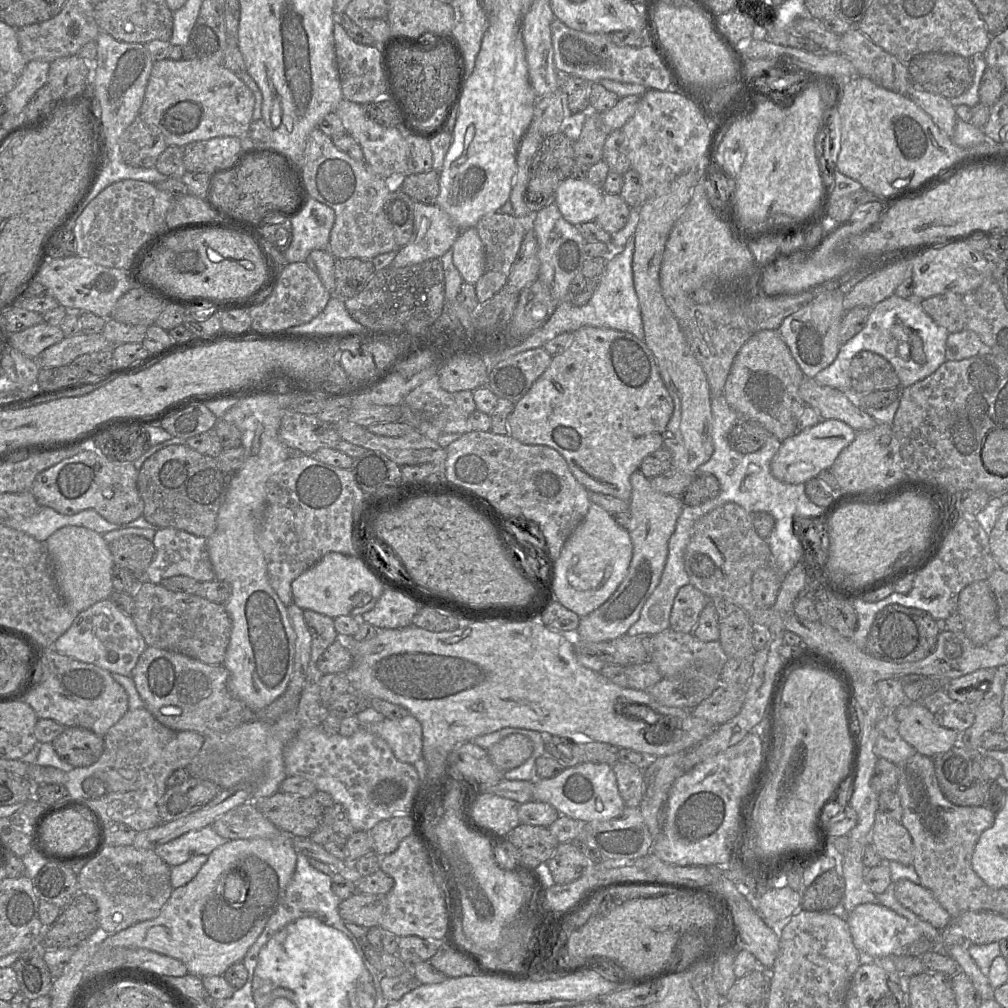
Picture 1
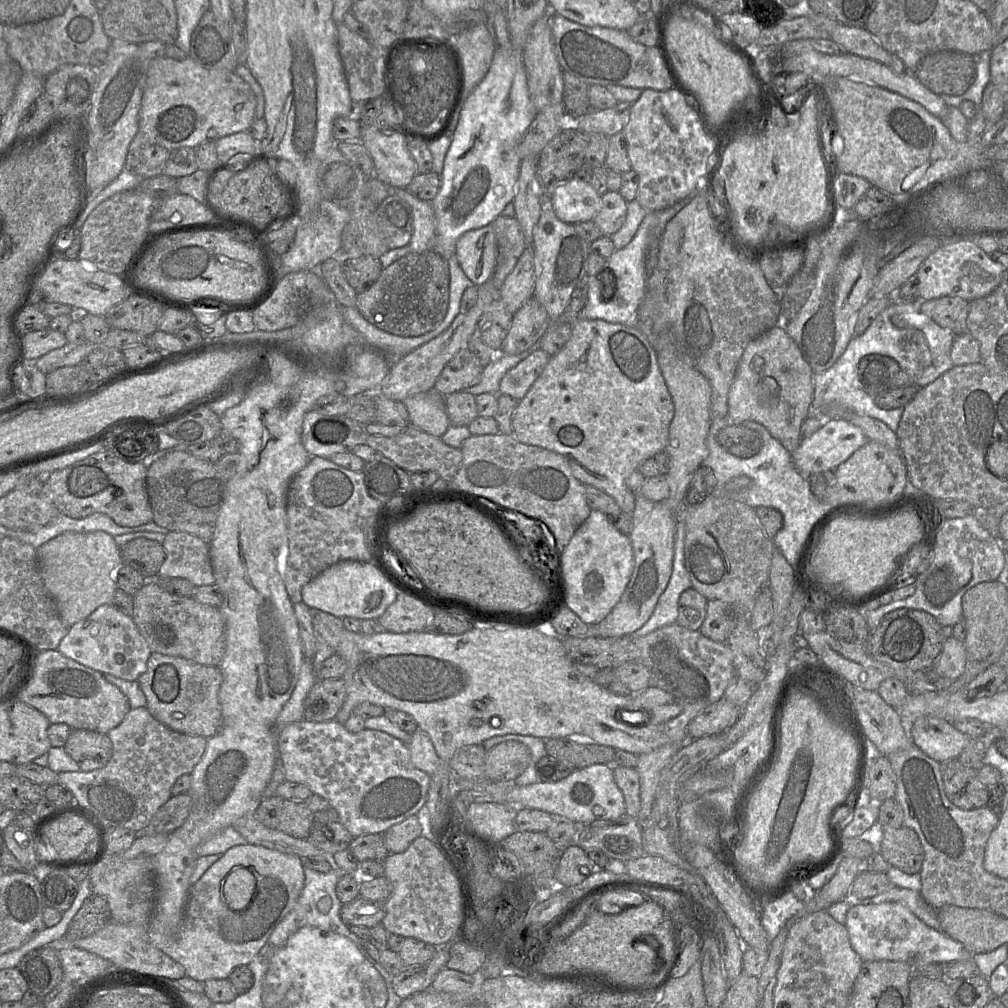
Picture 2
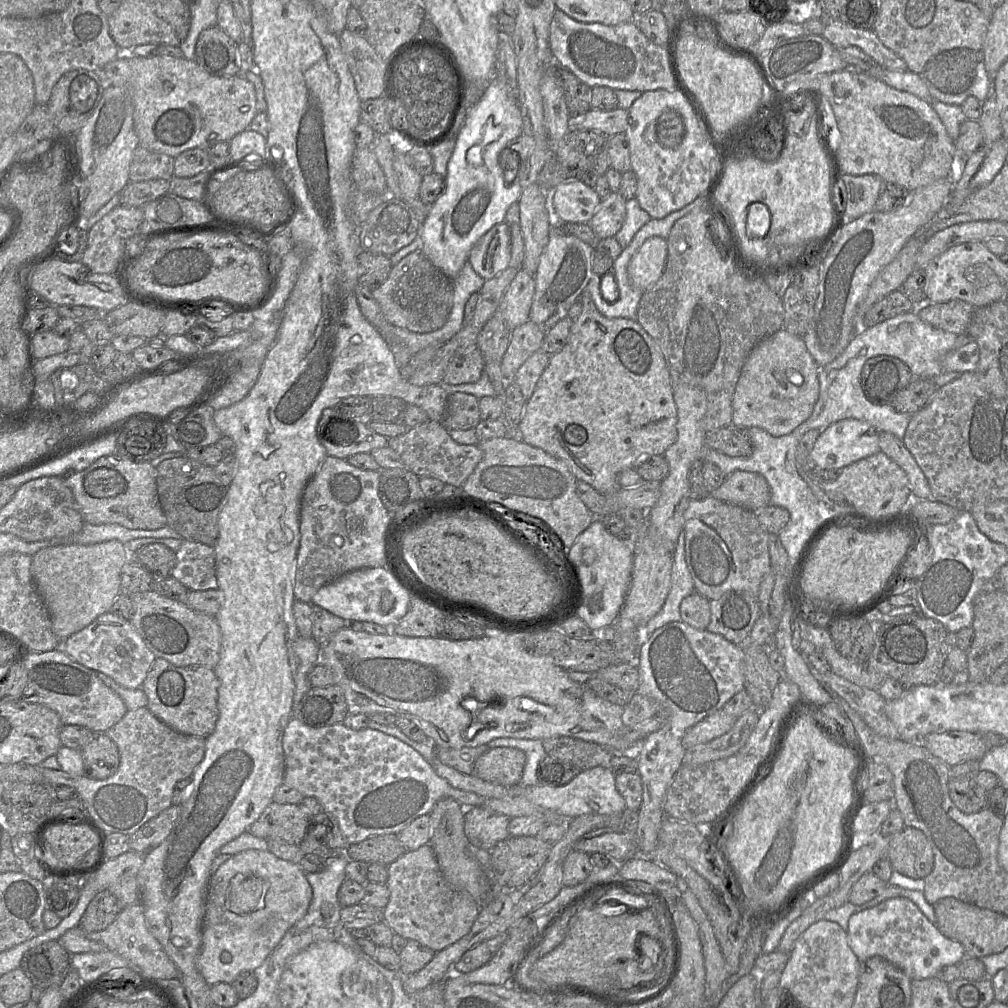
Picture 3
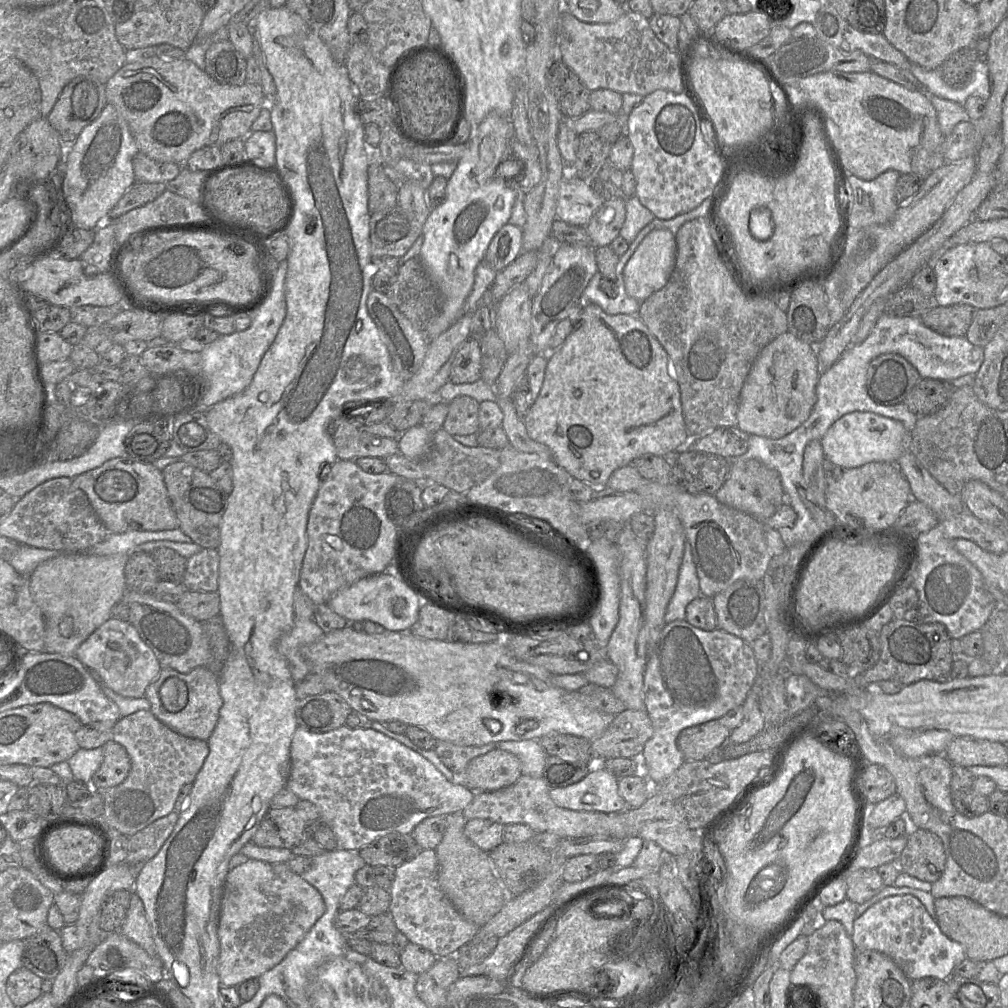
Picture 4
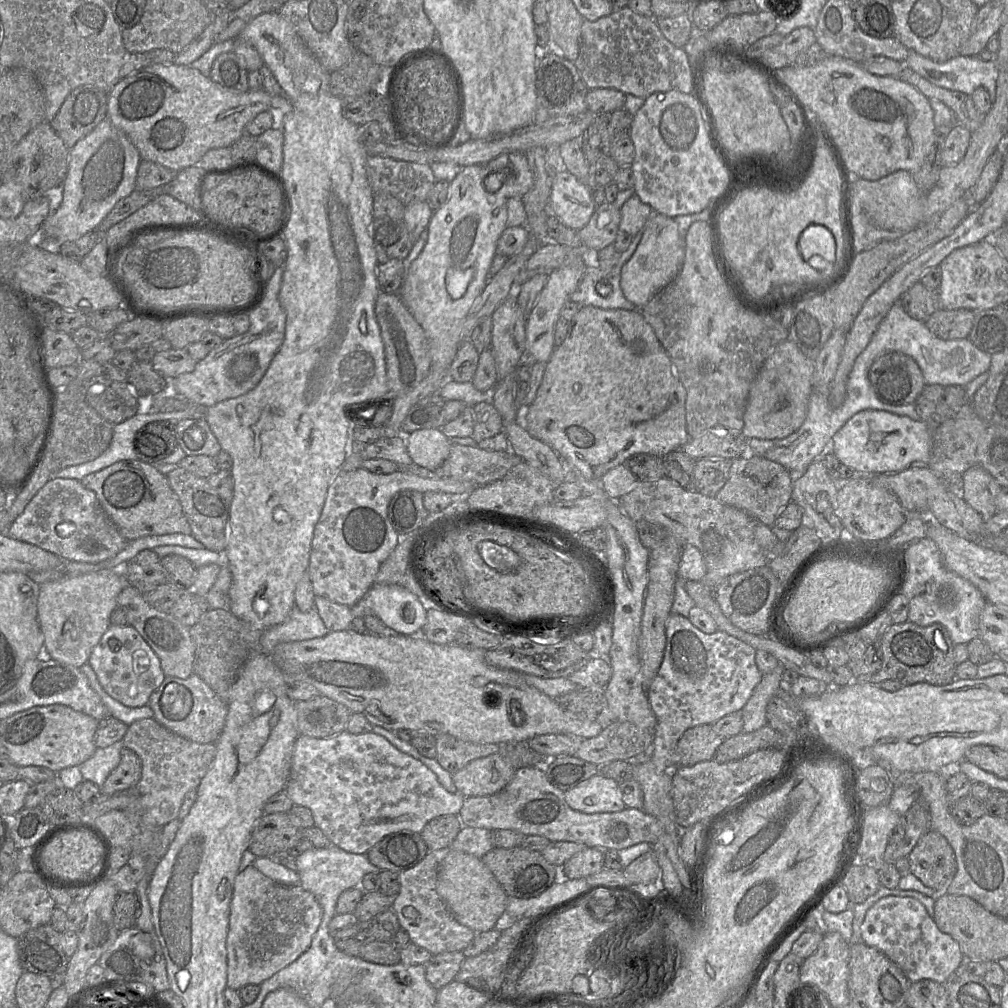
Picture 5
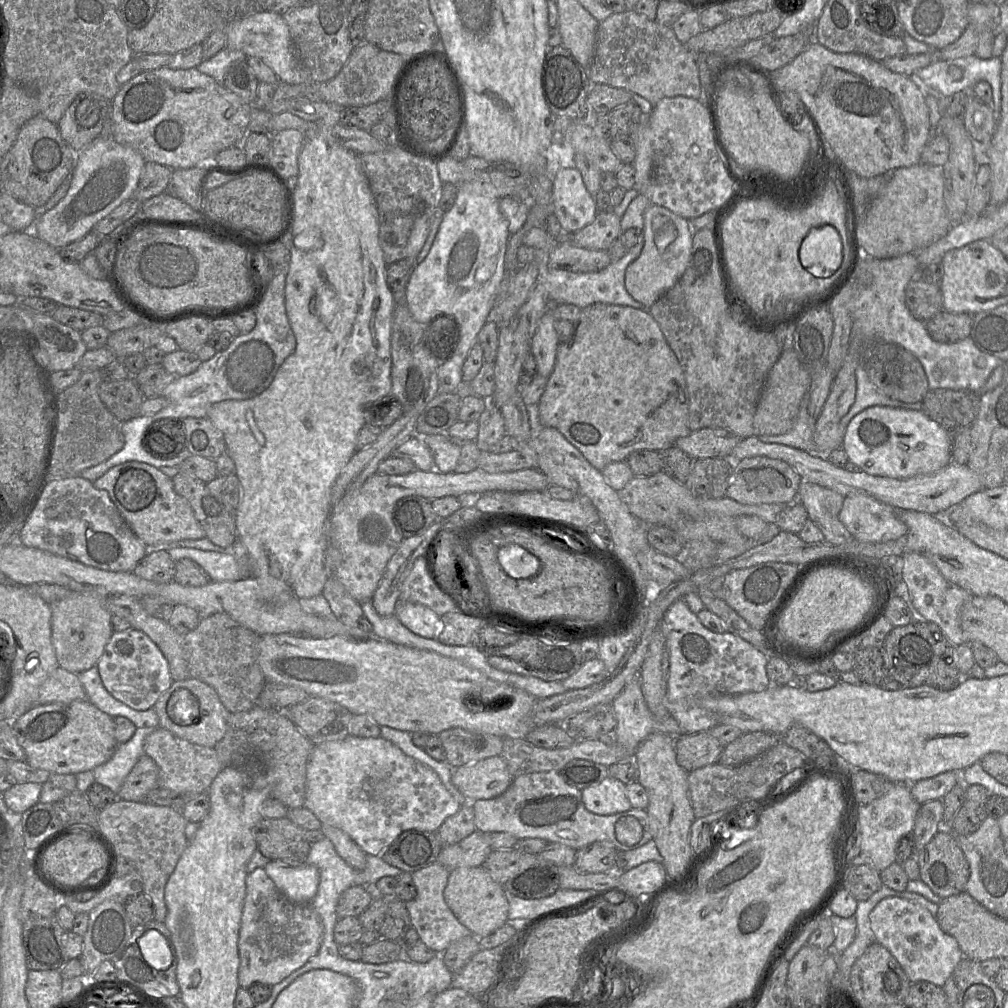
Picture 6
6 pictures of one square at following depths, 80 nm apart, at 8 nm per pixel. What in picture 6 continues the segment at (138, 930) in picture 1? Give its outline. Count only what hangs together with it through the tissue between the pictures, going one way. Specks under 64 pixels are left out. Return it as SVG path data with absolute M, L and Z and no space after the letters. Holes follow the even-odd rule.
M257 868L246 878L244 900L238 938L239 986L248 989L255 983L274 985L302 967L310 957L317 954L323 937L323 924L311 903L295 903L288 900L277 888L264 868Z

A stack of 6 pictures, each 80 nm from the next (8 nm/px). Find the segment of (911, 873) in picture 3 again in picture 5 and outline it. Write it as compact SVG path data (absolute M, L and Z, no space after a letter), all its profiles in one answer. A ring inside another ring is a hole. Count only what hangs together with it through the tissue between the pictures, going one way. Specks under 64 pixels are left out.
M935 830L923 834L907 856L910 872L925 886L938 892L938 897L947 894L956 871L954 850L947 839Z

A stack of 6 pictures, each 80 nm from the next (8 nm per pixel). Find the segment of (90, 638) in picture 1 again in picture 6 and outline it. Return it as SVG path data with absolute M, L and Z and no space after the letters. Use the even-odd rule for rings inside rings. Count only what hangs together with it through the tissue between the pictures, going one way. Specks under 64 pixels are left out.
M134 628L123 632L113 632L96 667L105 689L116 700L138 711L153 709L160 696L173 683L168 661L161 650L146 634Z

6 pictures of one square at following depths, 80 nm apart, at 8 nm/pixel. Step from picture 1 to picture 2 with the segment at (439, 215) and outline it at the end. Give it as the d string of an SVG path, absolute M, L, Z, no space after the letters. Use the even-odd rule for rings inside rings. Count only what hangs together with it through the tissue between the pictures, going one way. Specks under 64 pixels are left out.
M390 187L390 195L396 195L408 203L412 210L411 253L423 253L435 249L436 218L432 202L420 200L406 188Z

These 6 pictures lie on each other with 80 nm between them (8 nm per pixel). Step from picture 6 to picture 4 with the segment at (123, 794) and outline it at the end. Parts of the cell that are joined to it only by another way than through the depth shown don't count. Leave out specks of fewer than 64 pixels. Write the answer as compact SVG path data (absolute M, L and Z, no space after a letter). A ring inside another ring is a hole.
M112 740L102 748L103 761L91 780L94 790L105 790L121 784L131 770L130 757L122 745Z

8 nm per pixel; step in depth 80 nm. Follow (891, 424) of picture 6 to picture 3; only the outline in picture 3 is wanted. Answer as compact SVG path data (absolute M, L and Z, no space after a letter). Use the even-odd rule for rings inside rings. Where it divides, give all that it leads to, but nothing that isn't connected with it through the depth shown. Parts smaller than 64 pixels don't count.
M840 420L819 431L810 453L812 467L842 469L880 451L879 431L861 420Z

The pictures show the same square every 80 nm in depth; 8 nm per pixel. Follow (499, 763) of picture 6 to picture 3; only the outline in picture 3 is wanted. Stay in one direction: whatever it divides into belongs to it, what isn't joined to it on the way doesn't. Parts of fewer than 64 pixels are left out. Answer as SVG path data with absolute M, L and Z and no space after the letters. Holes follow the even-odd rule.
M494 747L477 758L474 764L474 775L504 786L520 783L526 765L524 751L514 747Z

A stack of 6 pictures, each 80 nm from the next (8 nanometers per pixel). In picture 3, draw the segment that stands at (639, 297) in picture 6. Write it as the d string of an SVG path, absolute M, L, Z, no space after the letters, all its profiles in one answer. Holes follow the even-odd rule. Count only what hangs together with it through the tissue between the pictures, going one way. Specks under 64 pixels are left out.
M659 236L647 239L628 264L631 284L644 292L651 289L664 272L667 254L667 239Z

